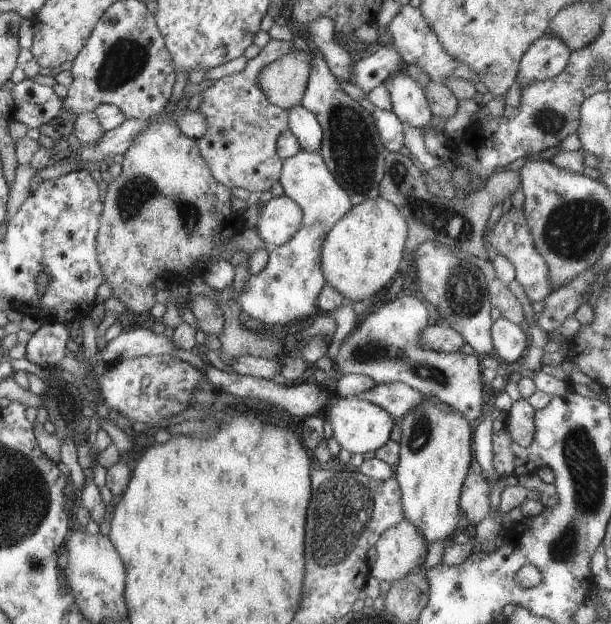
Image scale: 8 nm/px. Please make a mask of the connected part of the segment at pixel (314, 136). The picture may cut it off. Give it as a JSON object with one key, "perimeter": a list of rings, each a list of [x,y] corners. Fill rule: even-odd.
{"perimeter":[[[301,105],[287,109],[288,129],[297,139],[301,149],[317,153],[320,147],[322,130],[315,115]]]}

